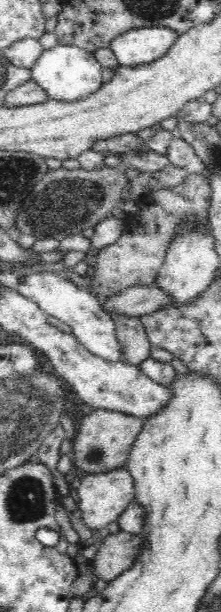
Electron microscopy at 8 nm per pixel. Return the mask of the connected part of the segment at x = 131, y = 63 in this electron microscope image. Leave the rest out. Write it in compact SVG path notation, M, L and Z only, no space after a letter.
M140 27L119 35L108 47L120 66L131 68L163 57L176 39L179 39L179 32L168 27Z

